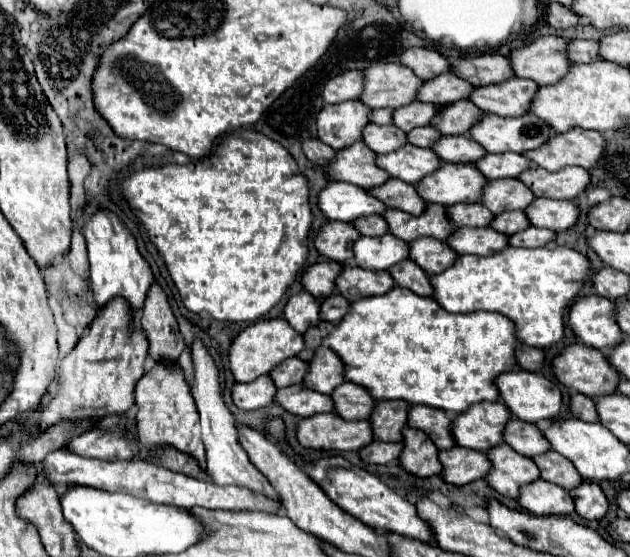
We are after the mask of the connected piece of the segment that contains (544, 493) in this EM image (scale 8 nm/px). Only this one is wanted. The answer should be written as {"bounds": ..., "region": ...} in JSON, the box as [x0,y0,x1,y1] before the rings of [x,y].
{"bounds":[518,480,574,516],"region":[[[536,480],[524,486],[518,502],[522,508],[538,516],[568,516],[574,512],[574,498],[568,490],[546,480]]]}

